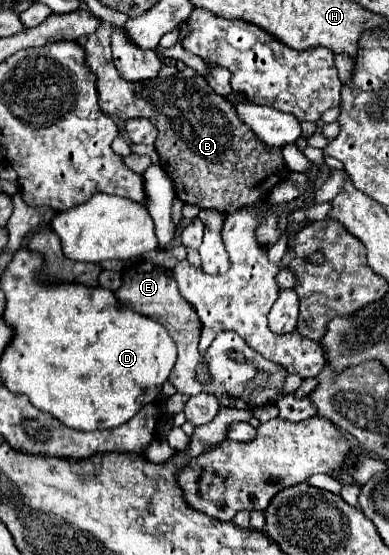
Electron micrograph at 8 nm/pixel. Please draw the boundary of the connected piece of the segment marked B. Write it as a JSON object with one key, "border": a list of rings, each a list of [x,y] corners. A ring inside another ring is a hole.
{"border":[[[102,22],[98,32],[76,40],[84,48],[86,66],[94,70],[98,78],[98,106],[110,116],[118,116],[122,120],[148,118],[156,126],[158,138],[154,146],[160,156],[160,164],[172,178],[176,196],[184,204],[216,208],[230,214],[244,206],[252,208],[260,196],[268,194],[288,176],[282,152],[258,140],[254,132],[240,122],[232,104],[224,96],[216,94],[192,68],[184,68],[168,78],[124,82],[112,66],[110,36],[112,26]]]}

